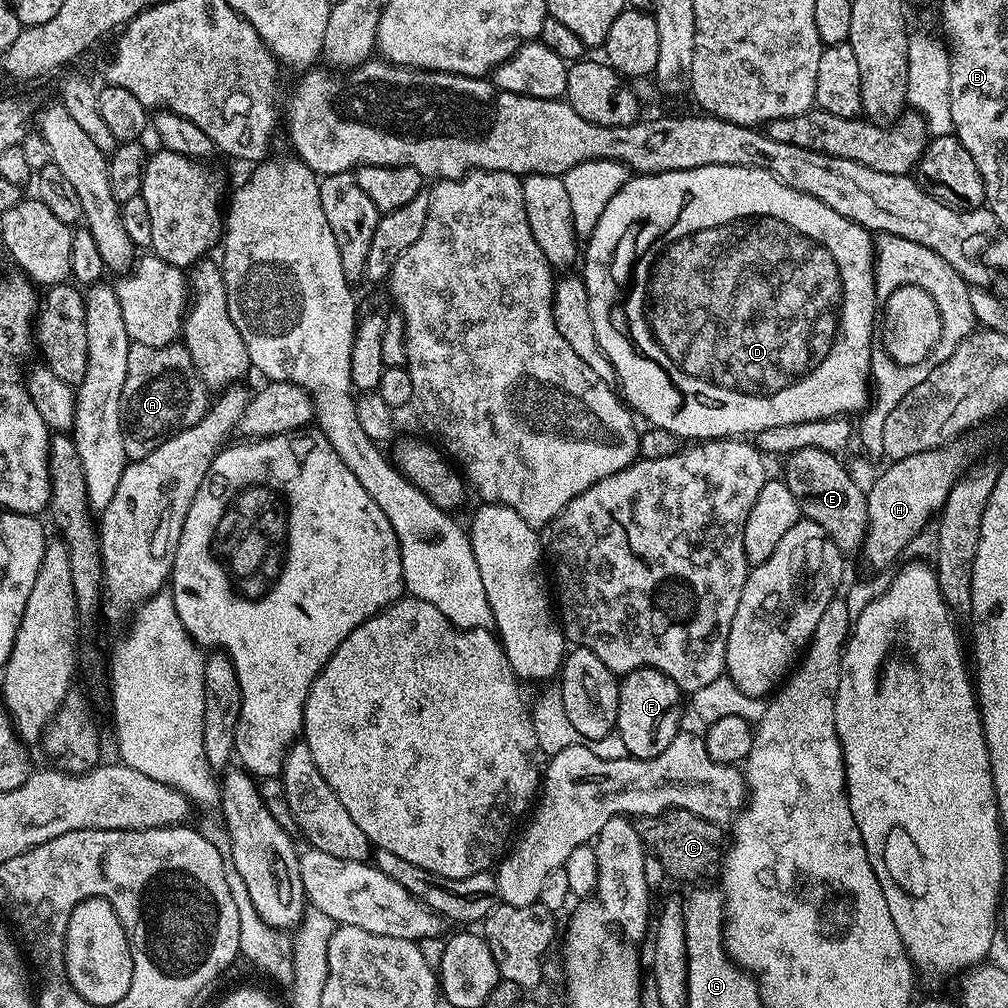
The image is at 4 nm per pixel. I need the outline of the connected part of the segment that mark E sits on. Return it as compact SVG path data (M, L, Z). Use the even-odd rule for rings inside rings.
M814 448L798 450L787 457L785 464L788 465L784 468L782 479L787 484L790 494L794 494L801 513L818 526L822 526L828 536L832 537L832 541L839 546L841 552L859 553L864 546L864 537L868 534L868 498L865 489L863 487L860 489L856 485L855 478L844 469L844 464L840 460L843 459L839 455Z

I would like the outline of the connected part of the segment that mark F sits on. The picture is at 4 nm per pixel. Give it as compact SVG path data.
M639 668L623 673L618 694L618 718L615 731L626 742L628 755L636 760L654 758L674 742L682 730L680 724L680 699L682 693L674 678L662 674L662 670Z

